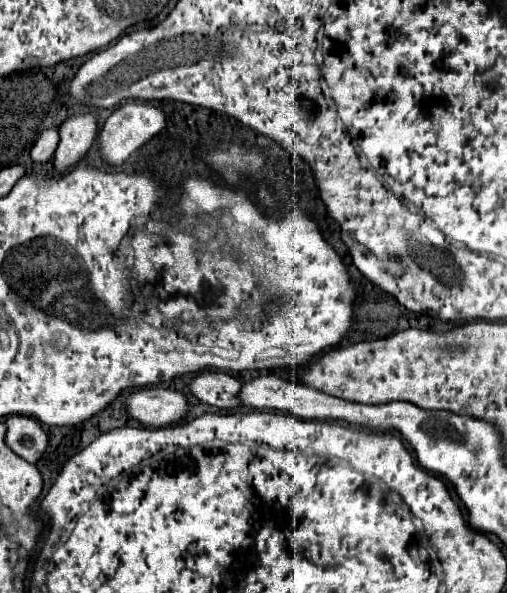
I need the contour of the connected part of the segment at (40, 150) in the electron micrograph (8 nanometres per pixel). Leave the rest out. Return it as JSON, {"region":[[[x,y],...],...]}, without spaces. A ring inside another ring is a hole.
{"region":[[[56,128],[44,130],[44,132],[40,134],[40,138],[36,140],[36,144],[32,146],[32,150],[30,150],[32,162],[38,164],[38,166],[46,164],[46,162],[52,158],[56,146],[58,146],[58,130],[56,130]]]}

